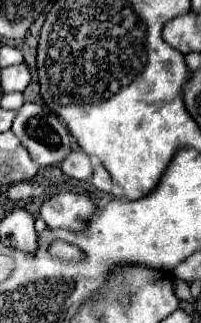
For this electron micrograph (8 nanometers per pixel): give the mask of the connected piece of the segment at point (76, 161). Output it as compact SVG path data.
M71 152L71 154L63 160L61 170L63 170L67 176L75 178L75 180L89 180L91 174L93 174L91 160L89 160L89 156L87 156L85 152L79 152L79 154L77 154L77 152Z

